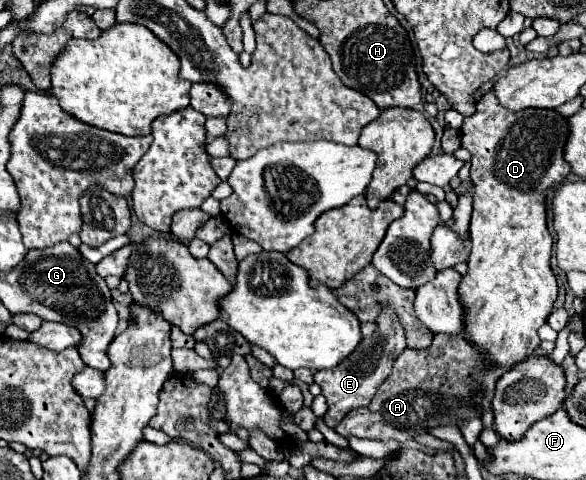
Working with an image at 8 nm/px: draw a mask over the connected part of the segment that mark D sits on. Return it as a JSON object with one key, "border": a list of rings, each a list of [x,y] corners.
{"border":[[[488,90],[480,102],[476,102],[476,112],[472,116],[464,118],[464,124],[460,128],[460,138],[462,138],[462,146],[466,150],[470,150],[472,154],[472,168],[470,168],[470,178],[472,178],[472,220],[470,220],[470,256],[468,256],[468,272],[466,276],[462,276],[462,282],[458,286],[458,296],[460,302],[464,306],[464,332],[462,336],[466,340],[470,340],[480,354],[484,356],[484,360],[492,366],[502,366],[502,368],[512,368],[516,362],[526,360],[530,354],[534,354],[534,350],[540,346],[540,338],[538,338],[538,328],[546,322],[548,314],[552,312],[552,304],[558,296],[558,286],[556,286],[556,278],[554,272],[550,270],[550,256],[552,256],[552,236],[546,228],[546,190],[554,184],[554,182],[564,182],[564,178],[570,172],[568,162],[564,160],[564,146],[566,146],[566,136],[568,136],[568,124],[566,118],[556,114],[554,110],[522,110],[522,112],[508,112],[504,110],[498,102],[496,96],[492,94],[492,90]]]}

